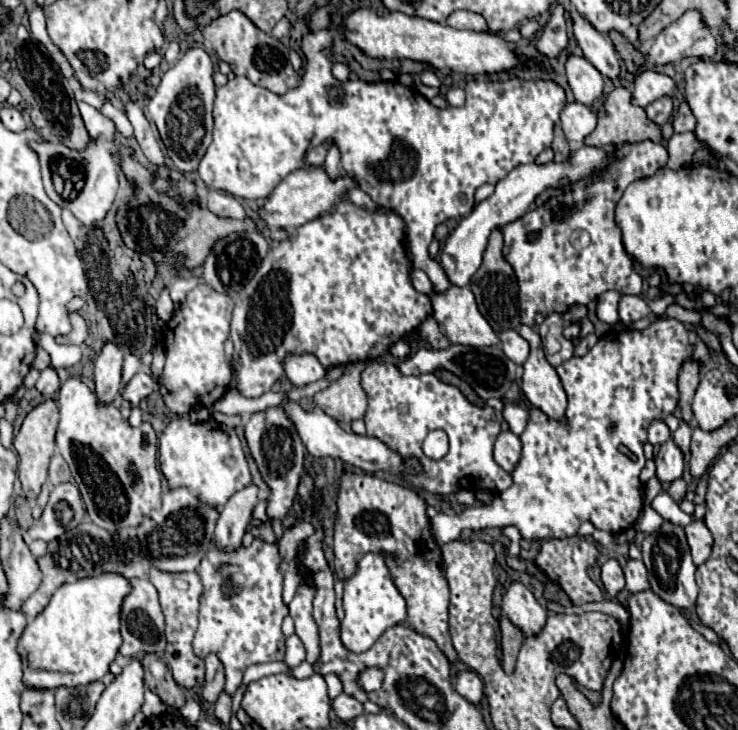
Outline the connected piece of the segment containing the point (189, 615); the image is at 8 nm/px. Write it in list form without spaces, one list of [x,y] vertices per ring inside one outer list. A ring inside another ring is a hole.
[[[152,568],[148,574],[150,582],[156,586],[160,596],[160,606],[166,616],[166,664],[174,674],[174,680],[184,688],[194,688],[204,682],[204,660],[198,658],[192,650],[192,638],[198,628],[198,608],[200,608],[200,596],[202,596],[202,580],[196,572],[162,572],[158,568]]]

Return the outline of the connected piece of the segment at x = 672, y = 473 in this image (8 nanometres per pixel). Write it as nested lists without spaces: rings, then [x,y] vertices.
[[[670,438],[660,446],[660,452],[656,458],[656,476],[660,478],[660,482],[674,482],[682,478],[684,466],[686,466],[684,452],[676,446],[674,438]]]

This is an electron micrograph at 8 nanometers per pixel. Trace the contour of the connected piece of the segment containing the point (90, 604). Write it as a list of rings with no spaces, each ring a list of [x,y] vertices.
[[[104,572],[92,578],[82,578],[72,584],[60,586],[50,604],[28,622],[28,626],[22,632],[18,650],[24,658],[24,684],[28,688],[58,688],[58,686],[84,686],[96,680],[102,680],[102,676],[108,672],[108,666],[114,662],[120,646],[120,614],[124,598],[132,592],[132,584],[126,576],[116,572]]]

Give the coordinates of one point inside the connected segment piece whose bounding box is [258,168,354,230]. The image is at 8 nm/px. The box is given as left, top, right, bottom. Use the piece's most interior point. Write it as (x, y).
(303, 196)

